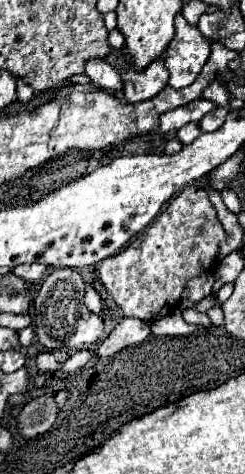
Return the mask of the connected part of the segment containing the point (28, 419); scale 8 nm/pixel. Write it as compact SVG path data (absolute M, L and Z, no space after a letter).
M43 394L39 398L33 398L29 400L21 412L17 414L17 420L19 420L19 432L21 436L25 438L33 438L37 434L43 434L47 432L55 418L57 418L57 406L55 406L55 400L51 394Z

